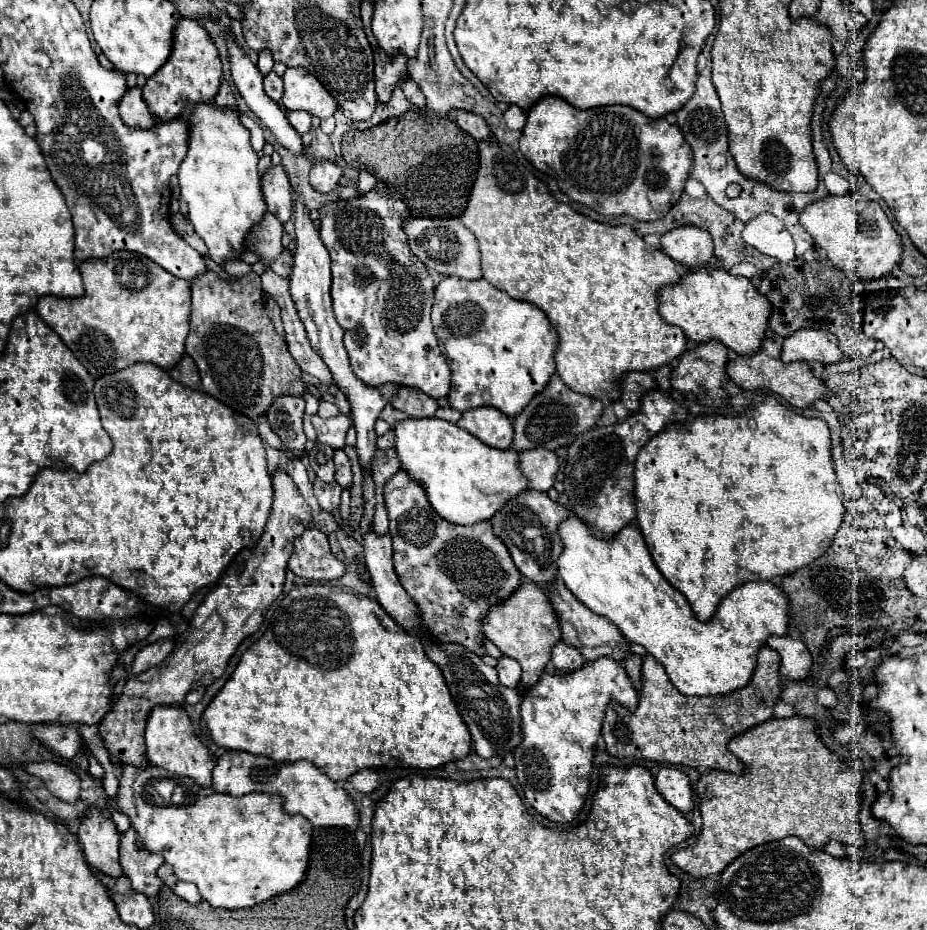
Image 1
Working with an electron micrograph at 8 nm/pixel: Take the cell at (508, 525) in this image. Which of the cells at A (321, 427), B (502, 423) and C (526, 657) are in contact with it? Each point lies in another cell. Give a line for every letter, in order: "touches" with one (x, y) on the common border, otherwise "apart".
A: apart
B: apart
C: touches (533, 582)

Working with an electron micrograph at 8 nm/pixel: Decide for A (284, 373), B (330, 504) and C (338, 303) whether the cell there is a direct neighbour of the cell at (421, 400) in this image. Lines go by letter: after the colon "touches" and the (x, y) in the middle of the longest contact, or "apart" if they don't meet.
A: apart
B: apart
C: touches (419, 390)

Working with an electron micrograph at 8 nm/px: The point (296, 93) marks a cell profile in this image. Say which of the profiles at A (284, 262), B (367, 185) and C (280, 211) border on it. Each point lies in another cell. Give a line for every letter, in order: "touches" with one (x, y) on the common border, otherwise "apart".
A: apart
B: apart
C: apart

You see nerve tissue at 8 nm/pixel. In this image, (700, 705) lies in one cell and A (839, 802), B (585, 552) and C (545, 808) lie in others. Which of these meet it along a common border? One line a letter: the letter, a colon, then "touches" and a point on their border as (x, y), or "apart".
A: touches (735, 754)
B: touches (705, 696)
C: touches (621, 706)

